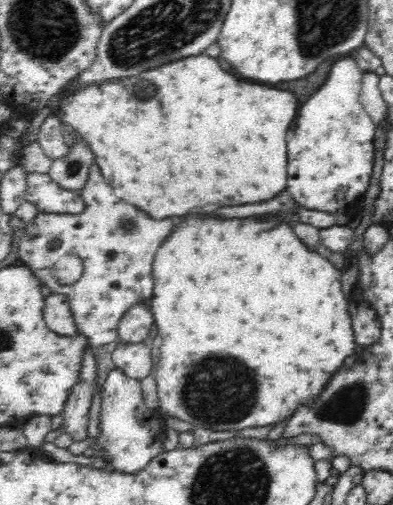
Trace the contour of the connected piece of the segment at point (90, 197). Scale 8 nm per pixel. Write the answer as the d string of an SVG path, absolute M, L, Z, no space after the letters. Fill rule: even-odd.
M95 161L88 170L87 183L79 193L86 203L85 209L77 215L38 213L21 231L18 253L19 259L51 293L69 298L79 333L86 337L89 347L97 348L118 338L119 320L133 304L148 302L152 297L154 257L172 232L173 223L167 218L152 218L133 204L119 201ZM123 223L130 223L130 228ZM71 254L83 262L83 275L75 283L61 284L50 269L58 258Z

